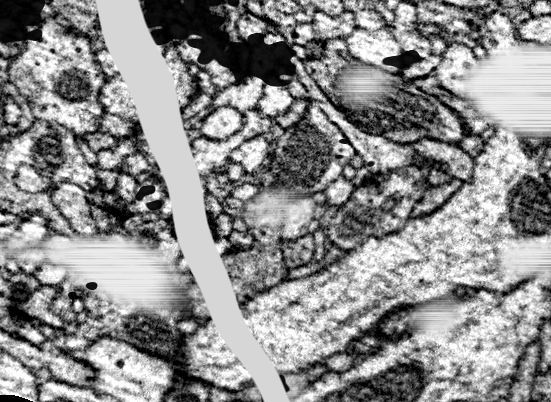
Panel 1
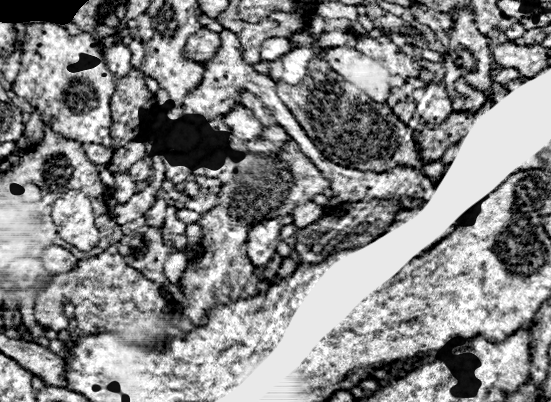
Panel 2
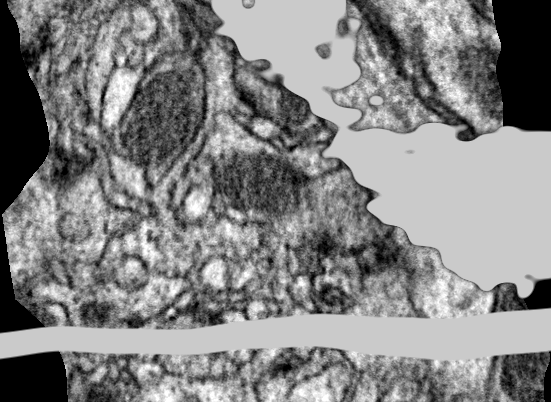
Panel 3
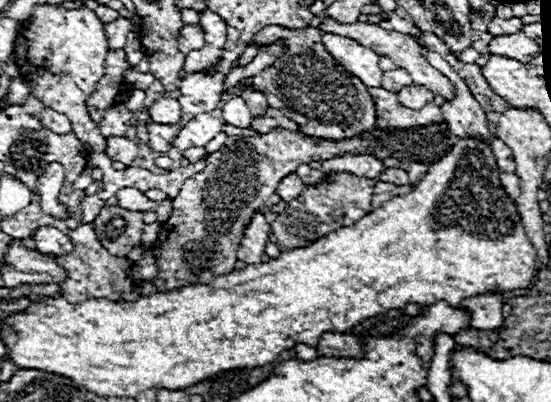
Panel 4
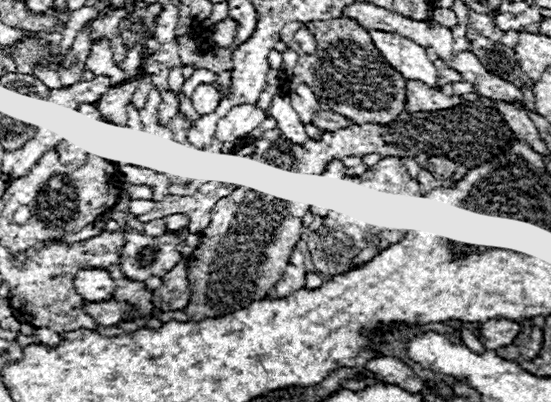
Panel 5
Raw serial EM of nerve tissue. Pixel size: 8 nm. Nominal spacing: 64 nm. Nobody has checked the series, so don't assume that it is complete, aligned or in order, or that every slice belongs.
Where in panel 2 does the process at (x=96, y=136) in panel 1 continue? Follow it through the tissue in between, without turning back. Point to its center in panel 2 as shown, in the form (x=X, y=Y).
(x=97, y=155)

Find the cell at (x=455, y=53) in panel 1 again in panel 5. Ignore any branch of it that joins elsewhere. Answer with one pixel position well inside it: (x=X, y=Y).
(x=460, y=89)

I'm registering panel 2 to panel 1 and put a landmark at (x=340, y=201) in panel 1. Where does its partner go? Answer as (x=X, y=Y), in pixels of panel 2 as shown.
(x=307, y=222)

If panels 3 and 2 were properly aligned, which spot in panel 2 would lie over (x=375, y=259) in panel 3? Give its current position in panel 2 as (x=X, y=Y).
(x=166, y=299)

